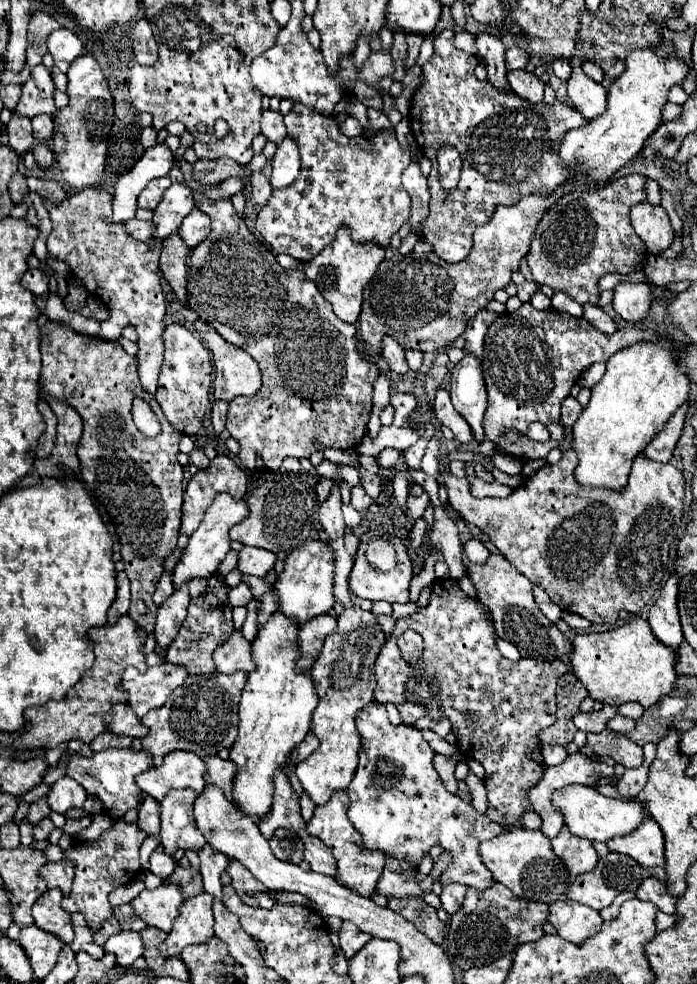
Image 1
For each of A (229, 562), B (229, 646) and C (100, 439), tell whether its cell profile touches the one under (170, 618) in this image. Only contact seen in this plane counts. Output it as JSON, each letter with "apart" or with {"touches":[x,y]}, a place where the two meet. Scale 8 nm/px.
{"A":"apart","B":"apart","C":{"touches":[155,619]}}

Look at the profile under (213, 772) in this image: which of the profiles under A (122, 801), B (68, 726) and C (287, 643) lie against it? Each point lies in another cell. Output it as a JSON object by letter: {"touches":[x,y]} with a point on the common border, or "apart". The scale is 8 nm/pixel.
{"A":"apart","B":"apart","C":{"touches":[232,777]}}

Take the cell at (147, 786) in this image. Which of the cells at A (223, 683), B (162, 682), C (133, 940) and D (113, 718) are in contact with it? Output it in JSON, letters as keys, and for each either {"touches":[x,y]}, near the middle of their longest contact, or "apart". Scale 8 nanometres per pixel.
{"A":{"touches":[179,750]},"B":"apart","C":"apart","D":"apart"}

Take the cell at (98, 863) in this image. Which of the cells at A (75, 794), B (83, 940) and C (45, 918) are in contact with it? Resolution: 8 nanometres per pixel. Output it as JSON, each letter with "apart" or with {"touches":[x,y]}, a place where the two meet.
{"A":"apart","B":{"touches":[84,919]},"C":{"touches":[63,908]}}

